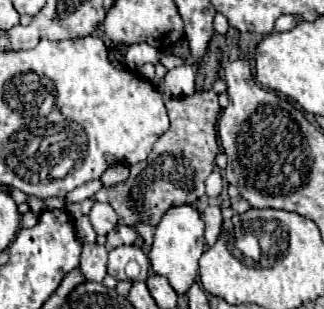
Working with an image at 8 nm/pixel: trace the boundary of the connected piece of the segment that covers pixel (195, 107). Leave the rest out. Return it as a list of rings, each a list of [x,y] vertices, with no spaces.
[[[208,90],[194,92],[188,98],[166,98],[166,112],[170,118],[170,128],[156,140],[150,156],[144,162],[132,164],[128,180],[116,186],[116,190],[102,188],[100,192],[94,194],[94,200],[108,202],[116,210],[120,222],[132,228],[136,228],[142,222],[158,226],[162,216],[170,208],[196,204],[198,198],[204,196],[206,176],[214,170],[214,158],[218,154],[216,140],[216,120],[220,114],[218,94],[214,90]]]

